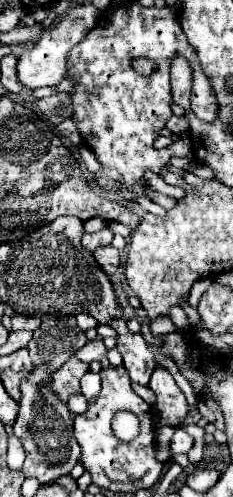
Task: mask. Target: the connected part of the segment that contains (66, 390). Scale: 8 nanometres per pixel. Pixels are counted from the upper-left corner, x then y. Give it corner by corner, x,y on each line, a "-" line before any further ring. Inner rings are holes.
72,355
58,371
52,373
52,391
56,393
56,397
64,403
68,403
68,399
76,393
80,393
80,377
90,371
88,363
80,361
76,355

